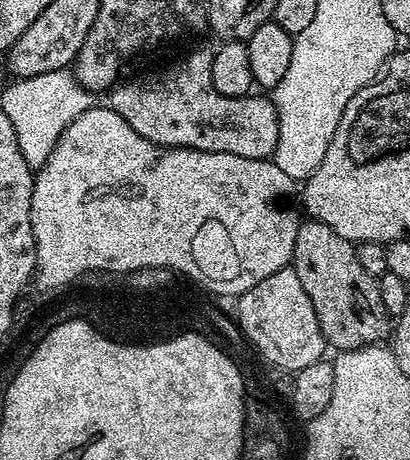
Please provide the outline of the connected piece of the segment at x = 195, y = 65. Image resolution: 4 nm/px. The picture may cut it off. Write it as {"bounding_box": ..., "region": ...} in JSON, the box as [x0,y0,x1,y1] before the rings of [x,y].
{"bounding_box":[109,50,278,160],"region":[[[195,50],[175,64],[153,74],[147,74],[124,83],[118,83],[109,94],[109,106],[137,134],[142,134],[153,144],[170,148],[199,149],[209,153],[239,154],[256,160],[272,157],[278,142],[278,114],[270,97],[250,94],[227,98],[220,94],[211,79],[213,52]]]}

